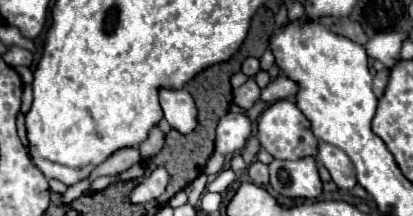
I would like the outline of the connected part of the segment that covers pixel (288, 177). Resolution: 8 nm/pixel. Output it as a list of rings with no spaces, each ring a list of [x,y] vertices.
[[[313,158],[273,160],[269,174],[271,188],[285,198],[315,200],[321,194],[321,178]]]

